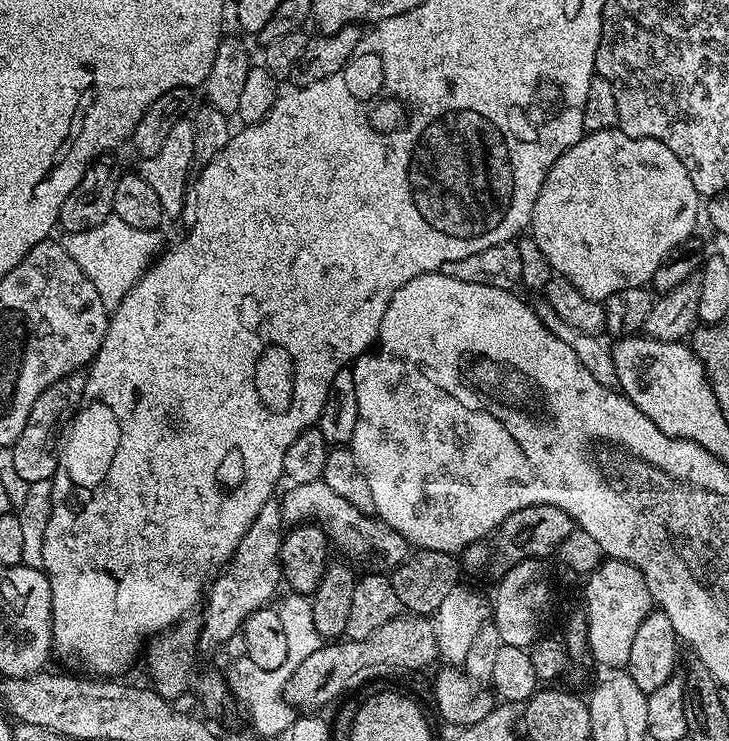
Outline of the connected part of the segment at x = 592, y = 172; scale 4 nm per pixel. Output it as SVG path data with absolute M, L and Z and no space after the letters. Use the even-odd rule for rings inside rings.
M619 127L607 128L581 136L577 144L567 148L554 162L554 166L550 166L550 170L542 182L542 190L538 190L538 202L534 202L530 239L538 242L538 250L542 250L542 254L546 254L546 262L550 262L555 275L566 278L571 284L578 286L578 290L582 290L582 294L586 294L586 298L602 302L610 294L618 294L618 290L630 290L651 285L658 266L662 266L665 260L669 259L695 233L692 231L696 228L696 219L699 216L702 216L700 192L694 190L694 182L690 182L690 174L686 170L686 166L682 166L678 154L674 154L674 150L670 150L670 146L650 138L627 136L620 131Z

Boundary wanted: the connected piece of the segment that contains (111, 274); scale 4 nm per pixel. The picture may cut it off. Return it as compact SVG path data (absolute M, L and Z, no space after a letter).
M113 214L90 230L67 233L62 243L70 258L82 266L82 274L94 282L94 290L98 290L98 298L102 298L104 307L111 310L118 307L122 298L126 298L130 289L140 281L141 274L148 271L156 257L161 255L165 244L160 234L150 228L130 226Z

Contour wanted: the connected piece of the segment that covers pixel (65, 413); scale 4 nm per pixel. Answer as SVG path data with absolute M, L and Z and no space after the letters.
M83 371L71 372L69 376L58 378L58 382L50 382L50 386L46 386L46 390L42 390L42 394L38 394L38 399L30 409L30 418L26 418L26 427L22 429L22 434L18 434L18 438L10 446L18 475L29 484L51 480L52 475L56 472L58 459L56 435L59 434L60 427L63 424L65 427L80 409L87 381L88 377Z

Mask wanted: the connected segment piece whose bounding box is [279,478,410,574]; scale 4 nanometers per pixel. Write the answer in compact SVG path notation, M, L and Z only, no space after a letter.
M321 478L314 482L306 482L305 484L293 484L287 489L289 492L285 494L284 500L279 501L280 513L284 516L284 523L288 526L295 526L305 522L316 524L328 535L331 547L336 548L341 557L347 563L353 566L359 566L368 574L388 574L392 569L400 565L410 554L410 545L406 538L402 538L402 534L398 534L398 530L394 530L394 526L386 526L386 522L377 518L375 515L358 510L355 506L350 506L350 502L346 502L346 498L341 498L338 494L334 494L334 490L330 490L330 486L326 486L326 482Z

